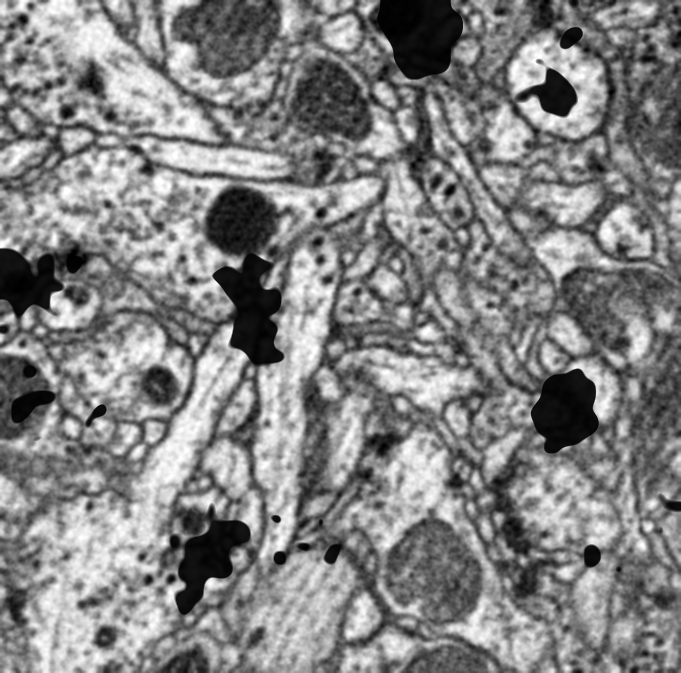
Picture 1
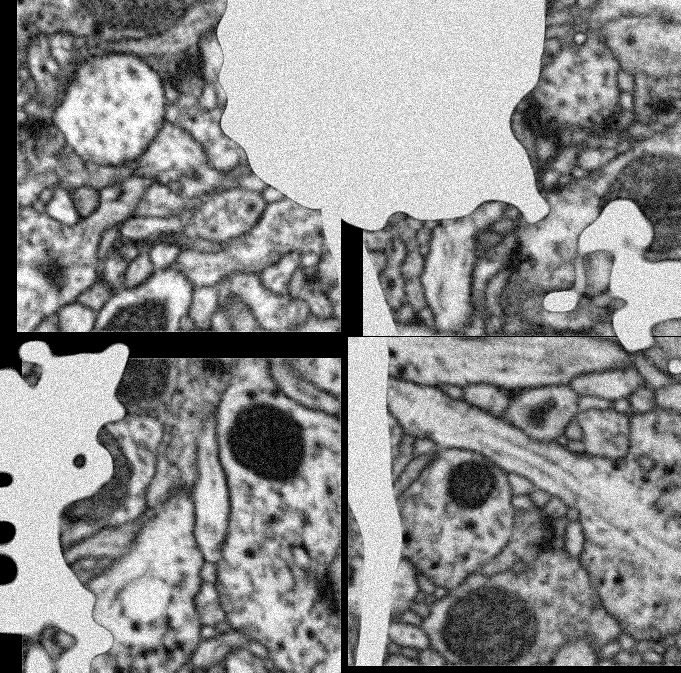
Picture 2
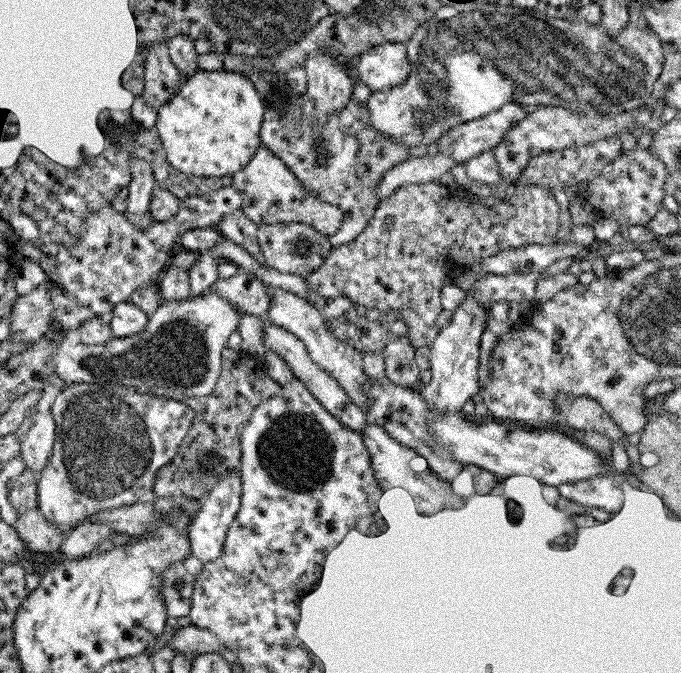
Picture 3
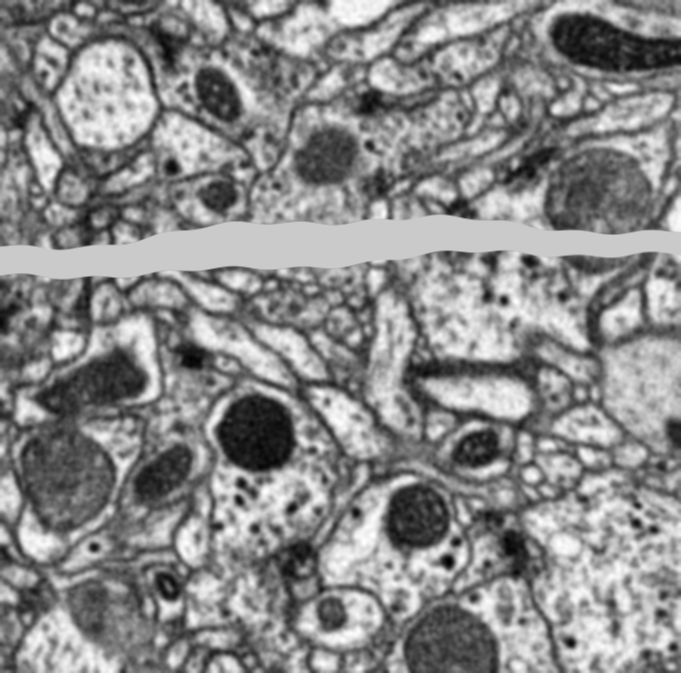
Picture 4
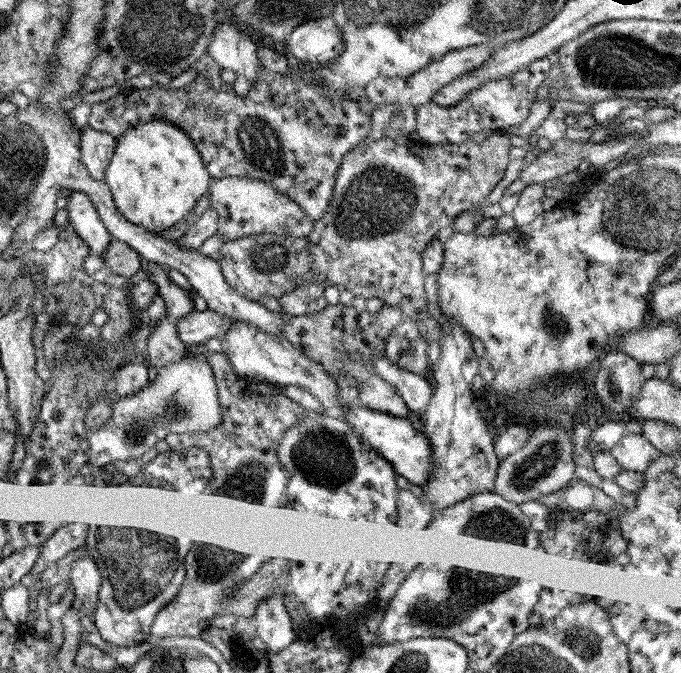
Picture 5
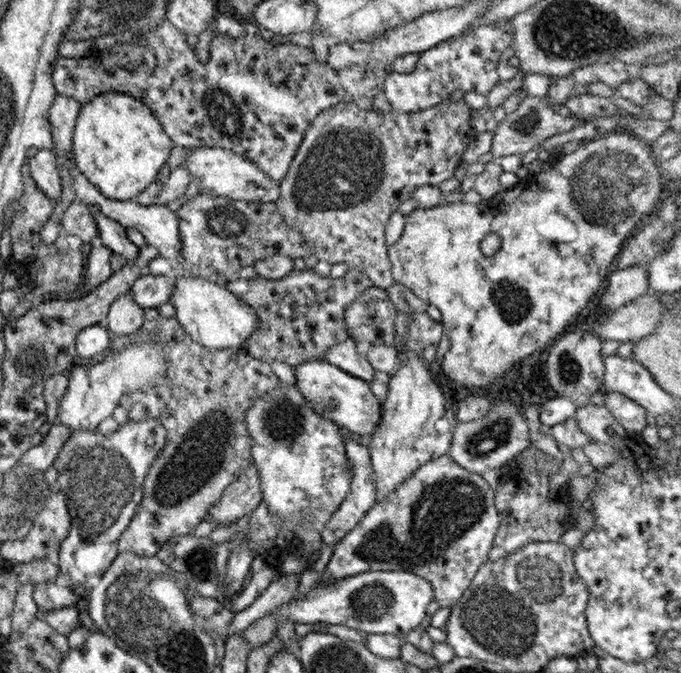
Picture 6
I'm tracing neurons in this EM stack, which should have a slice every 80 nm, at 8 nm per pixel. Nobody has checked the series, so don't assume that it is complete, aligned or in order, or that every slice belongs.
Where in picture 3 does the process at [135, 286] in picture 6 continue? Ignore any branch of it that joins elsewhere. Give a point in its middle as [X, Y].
[251, 295]

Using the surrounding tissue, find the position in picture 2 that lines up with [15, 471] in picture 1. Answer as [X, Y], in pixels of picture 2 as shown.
[564, 619]

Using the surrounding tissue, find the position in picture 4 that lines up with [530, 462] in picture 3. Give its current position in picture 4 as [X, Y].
[488, 398]

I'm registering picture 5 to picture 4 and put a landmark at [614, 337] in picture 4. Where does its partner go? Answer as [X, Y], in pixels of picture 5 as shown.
[676, 311]

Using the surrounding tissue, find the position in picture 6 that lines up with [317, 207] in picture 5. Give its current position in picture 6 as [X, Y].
[280, 177]

